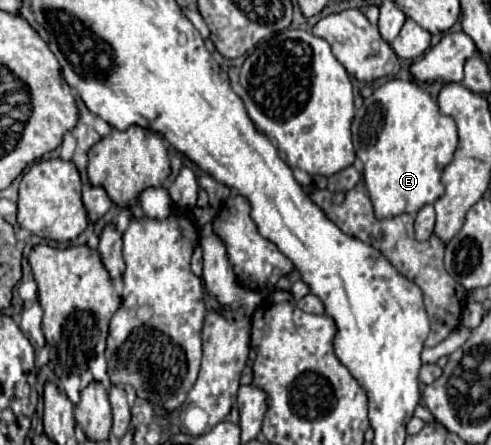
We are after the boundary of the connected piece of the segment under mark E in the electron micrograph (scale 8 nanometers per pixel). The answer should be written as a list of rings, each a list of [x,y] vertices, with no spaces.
[[[388,80],[378,86],[372,96],[356,110],[352,122],[354,150],[364,164],[364,184],[368,188],[370,200],[374,204],[376,218],[392,218],[398,214],[416,214],[422,206],[434,204],[444,194],[444,184],[440,182],[442,166],[454,156],[458,144],[458,130],[450,116],[444,116],[428,92],[424,92],[414,80]]]

